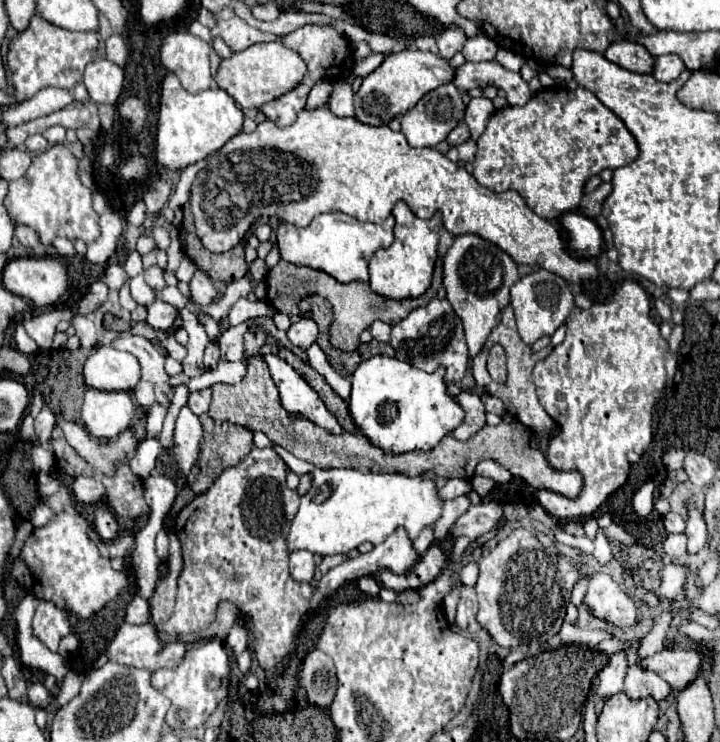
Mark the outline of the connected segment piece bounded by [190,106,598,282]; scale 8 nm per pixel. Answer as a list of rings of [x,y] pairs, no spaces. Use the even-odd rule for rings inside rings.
[[[324,106],[324,108],[316,108],[316,110],[306,110],[306,108],[304,108],[304,110],[298,114],[296,122],[290,124],[290,126],[286,126],[286,128],[278,128],[274,122],[264,120],[262,124],[256,126],[254,132],[238,132],[236,136],[232,136],[232,138],[224,144],[224,148],[218,152],[218,158],[214,156],[214,158],[210,160],[210,164],[208,164],[204,170],[200,170],[200,172],[196,174],[196,180],[192,182],[192,188],[190,188],[190,210],[192,210],[192,216],[194,216],[194,224],[196,224],[196,234],[198,234],[200,242],[204,244],[204,248],[210,250],[210,252],[228,252],[228,250],[232,250],[232,248],[244,238],[244,234],[250,230],[250,226],[254,224],[254,220],[256,220],[258,216],[276,216],[278,220],[290,222],[290,224],[294,224],[294,226],[308,226],[308,224],[312,222],[312,218],[318,216],[318,214],[322,214],[322,212],[344,212],[344,214],[350,214],[350,216],[358,218],[360,222],[382,224],[382,222],[390,216],[390,210],[394,208],[394,204],[396,204],[398,200],[404,200],[404,202],[410,206],[410,210],[412,210],[418,218],[430,218],[436,210],[440,210],[442,216],[444,216],[444,226],[446,226],[448,232],[452,232],[454,236],[460,236],[460,234],[478,234],[480,238],[490,240],[490,242],[494,242],[496,246],[500,246],[504,252],[508,252],[508,254],[514,258],[516,264],[528,264],[528,266],[540,266],[540,268],[546,268],[546,270],[550,270],[550,272],[562,276],[562,278],[568,280],[568,282],[582,282],[582,280],[590,280],[590,278],[596,278],[596,276],[598,276],[596,266],[594,266],[590,260],[580,260],[580,258],[572,256],[572,254],[564,248],[564,238],[562,238],[562,234],[560,234],[548,220],[536,216],[536,214],[528,208],[528,204],[524,202],[524,198],[522,198],[516,190],[506,190],[506,192],[496,194],[496,192],[492,192],[490,188],[480,186],[480,184],[474,180],[474,176],[466,172],[466,168],[454,164],[454,162],[448,160],[444,154],[440,154],[436,148],[412,148],[412,146],[406,142],[406,136],[404,136],[402,132],[394,132],[394,130],[390,130],[388,126],[368,126],[368,124],[358,122],[356,118],[338,118],[338,116],[334,116],[326,106]],[[210,170],[212,170],[212,172],[214,172],[214,170],[218,172],[220,192],[226,192],[226,194],[230,196],[230,204],[226,204],[226,206],[224,206],[224,204],[220,204],[220,206],[214,204],[214,198],[210,196]]]

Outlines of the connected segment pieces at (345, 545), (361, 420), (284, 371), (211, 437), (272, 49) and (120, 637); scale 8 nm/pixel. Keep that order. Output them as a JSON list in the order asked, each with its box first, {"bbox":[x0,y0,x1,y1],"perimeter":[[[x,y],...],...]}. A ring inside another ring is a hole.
[{"bbox":[288,468,442,554],"perimeter":[[[316,468],[312,488],[300,498],[300,508],[288,532],[288,552],[308,550],[312,554],[348,554],[362,542],[380,544],[398,526],[404,526],[410,538],[418,538],[424,526],[432,526],[442,514],[442,502],[436,498],[436,484],[426,478],[408,478],[402,474],[362,474],[352,468],[322,470]]]},{"bbox":[348,356,464,454],"perimeter":[[[372,356],[356,368],[348,410],[362,436],[386,454],[432,450],[464,420],[460,404],[446,392],[444,368],[428,374],[388,356]]]},{"bbox":[264,354,342,434],"perimeter":[[[276,354],[264,356],[270,376],[280,392],[280,404],[288,414],[294,414],[298,418],[306,418],[318,428],[324,428],[330,434],[342,434],[342,428],[334,414],[328,412],[328,408],[322,404],[320,396],[302,380],[302,376],[290,368],[282,358]]]},{"bbox":[188,422,252,494],"perimeter":[[[214,422],[214,426],[203,435],[198,460],[188,477],[188,486],[194,494],[204,494],[214,484],[216,476],[228,466],[240,464],[242,458],[252,450],[252,446],[252,432],[248,428],[226,422]]]},{"bbox":[214,42,306,108],"perimeter":[[[262,42],[240,52],[232,52],[230,58],[222,60],[214,82],[218,88],[226,90],[242,108],[260,108],[262,104],[282,96],[282,92],[290,92],[290,88],[302,80],[304,72],[306,66],[294,50],[278,42]]]},{"bbox":[108,624,186,672],"perimeter":[[[122,624],[114,640],[110,642],[108,660],[118,664],[130,664],[134,668],[148,668],[150,672],[160,668],[176,668],[184,660],[186,644],[162,644],[154,624]]]}]

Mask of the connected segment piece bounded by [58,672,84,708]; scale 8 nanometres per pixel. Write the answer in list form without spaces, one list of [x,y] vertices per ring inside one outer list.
[[[68,672],[64,676],[64,684],[62,684],[60,692],[58,692],[58,708],[64,706],[64,704],[68,704],[80,692],[82,680],[84,680],[84,676],[82,674],[76,674],[76,672]]]

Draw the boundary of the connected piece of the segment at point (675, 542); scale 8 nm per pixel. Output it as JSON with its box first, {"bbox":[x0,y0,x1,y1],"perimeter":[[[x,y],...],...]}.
{"bbox":[662,534,686,558],"perimeter":[[[668,534],[668,538],[662,542],[662,554],[680,558],[684,552],[686,552],[686,536],[684,534]]]}

